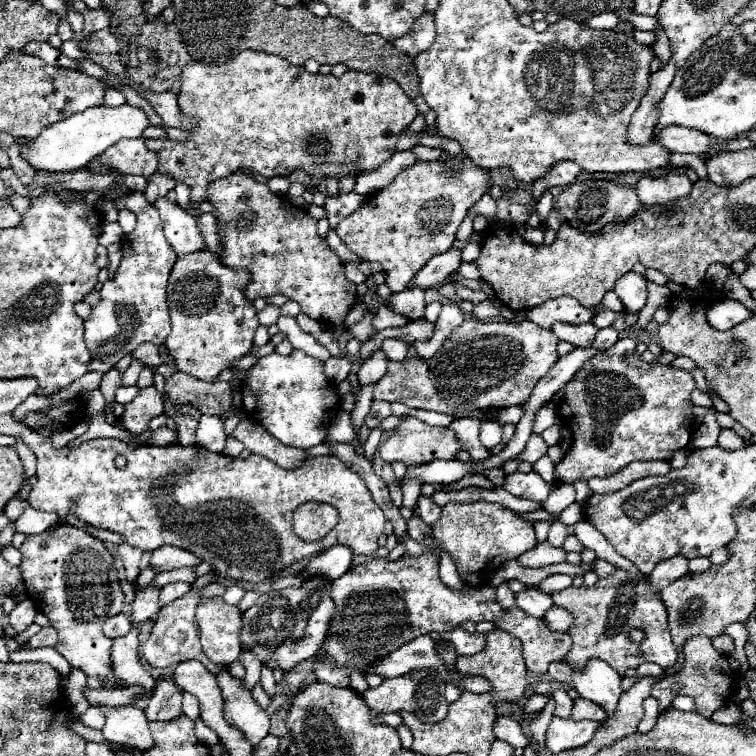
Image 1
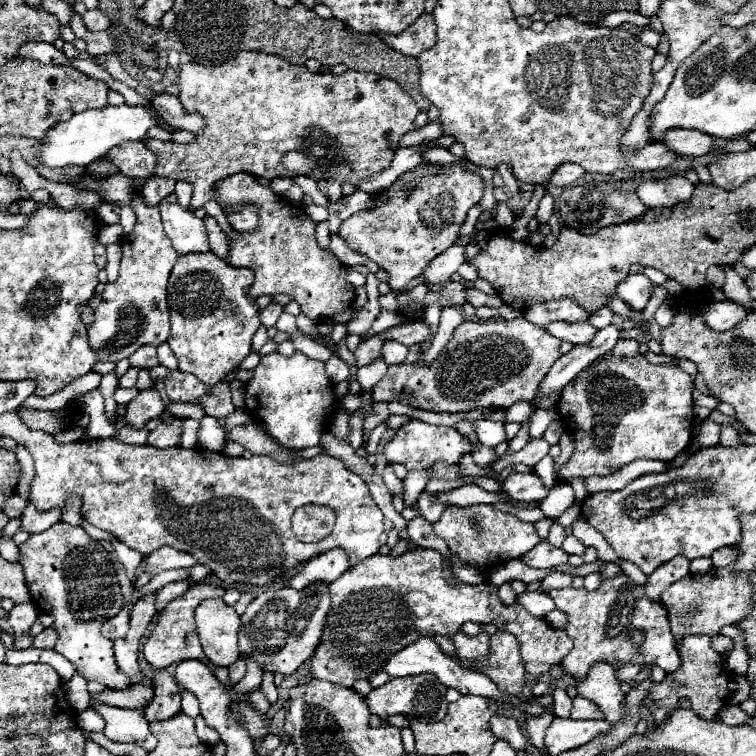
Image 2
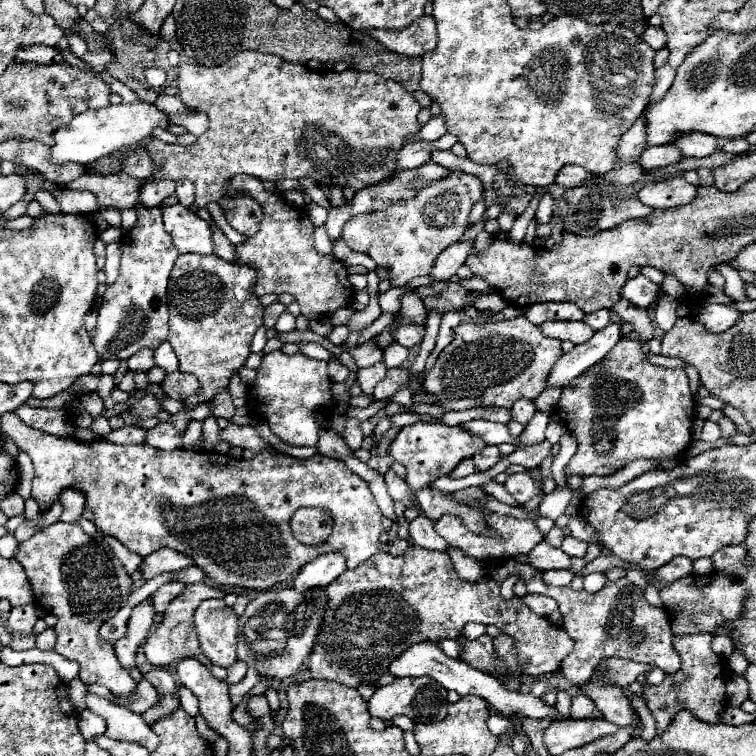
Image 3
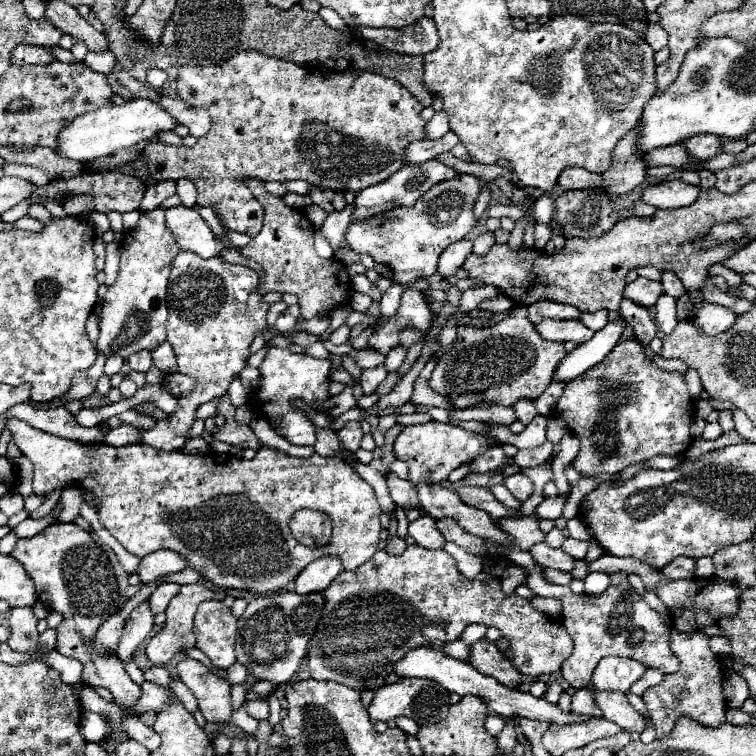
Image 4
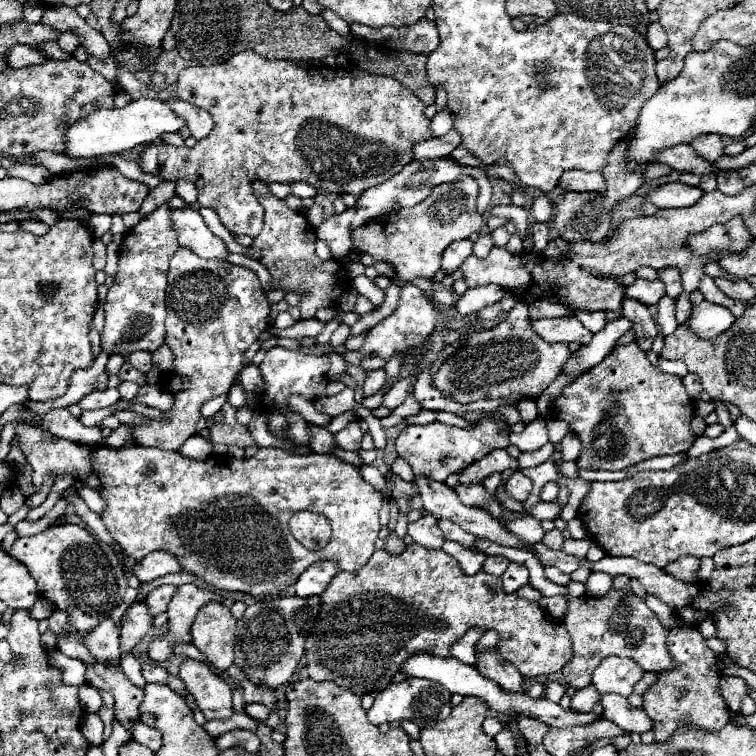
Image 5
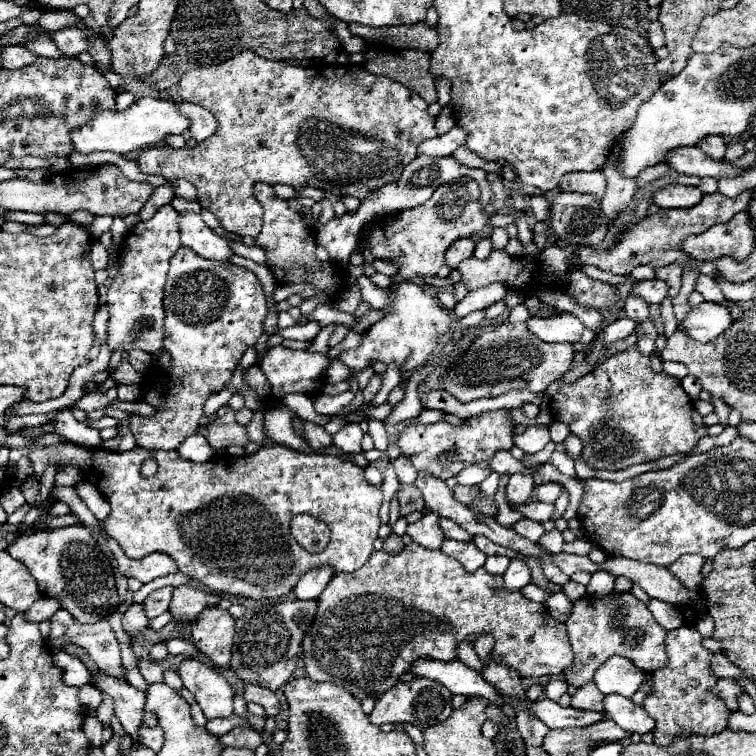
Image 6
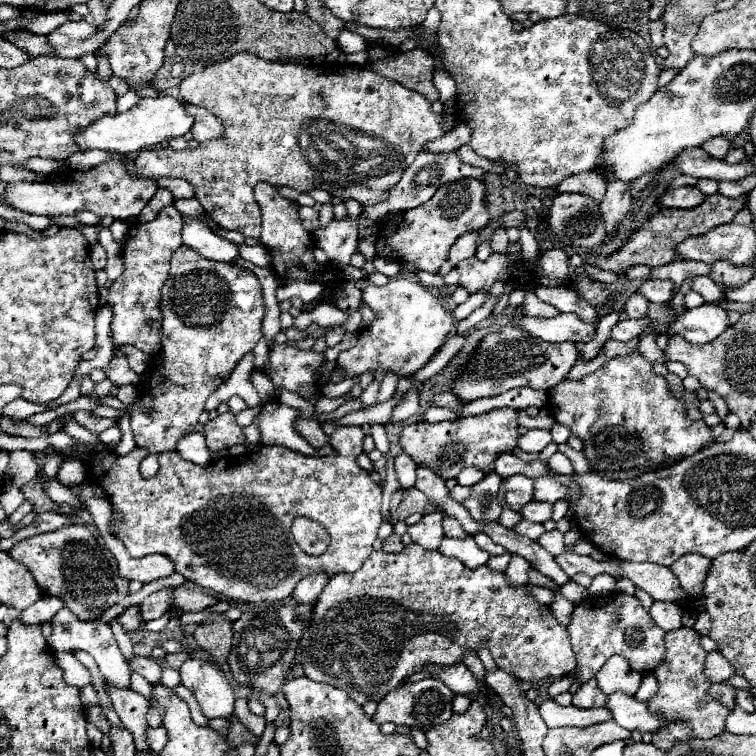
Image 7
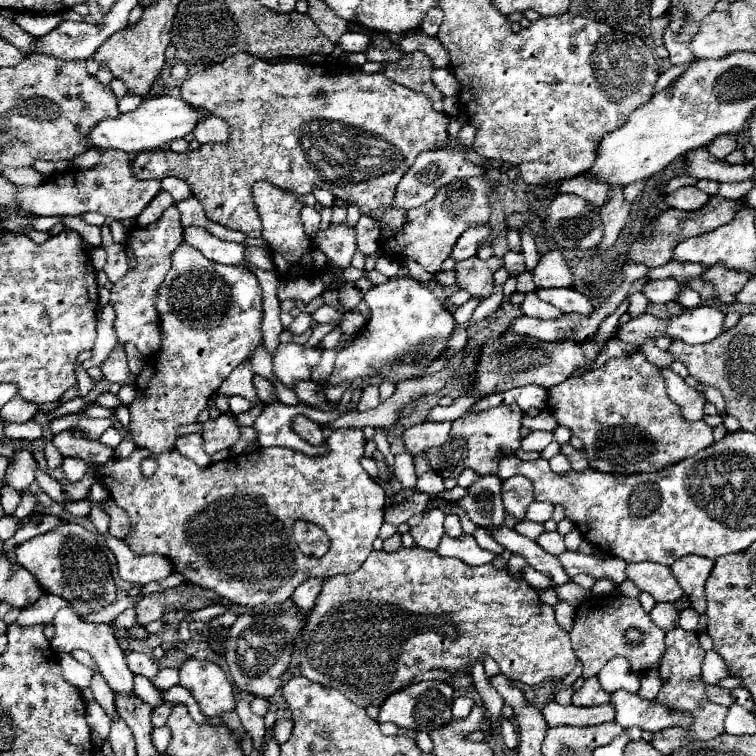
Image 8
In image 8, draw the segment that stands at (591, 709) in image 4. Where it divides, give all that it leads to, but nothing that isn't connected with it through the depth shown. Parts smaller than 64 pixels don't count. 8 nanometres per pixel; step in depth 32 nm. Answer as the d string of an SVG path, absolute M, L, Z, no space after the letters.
M592 676L592 678L584 680L582 688L578 688L578 690L574 692L572 704L574 704L574 706L600 706L600 704L608 702L610 696L612 696L612 694L606 692L606 690L600 686L598 678Z

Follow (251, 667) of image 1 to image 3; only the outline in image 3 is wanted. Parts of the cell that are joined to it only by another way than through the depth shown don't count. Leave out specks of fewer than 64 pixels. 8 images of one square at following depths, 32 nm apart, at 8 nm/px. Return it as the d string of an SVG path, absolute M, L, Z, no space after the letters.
M248 668L246 678L244 678L242 682L230 686L230 698L232 698L232 704L238 706L238 704L244 700L244 696L248 696L248 692L250 692L258 682L260 682L260 676L256 676L256 670L254 670L254 668Z

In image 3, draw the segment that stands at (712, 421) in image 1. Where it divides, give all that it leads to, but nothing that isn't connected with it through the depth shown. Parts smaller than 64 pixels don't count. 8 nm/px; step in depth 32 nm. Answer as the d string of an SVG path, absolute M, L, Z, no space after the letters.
M706 422L704 428L702 428L702 434L700 434L700 440L704 440L704 442L716 442L720 436L722 436L720 426L712 424L712 422Z

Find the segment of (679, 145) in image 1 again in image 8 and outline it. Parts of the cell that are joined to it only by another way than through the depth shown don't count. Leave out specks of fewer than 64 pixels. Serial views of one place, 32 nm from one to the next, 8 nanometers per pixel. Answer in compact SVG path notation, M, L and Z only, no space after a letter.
M720 136L716 138L714 142L710 142L710 146L706 146L708 152L712 152L712 156L718 156L718 158L726 158L730 152L738 150L738 140L734 136Z

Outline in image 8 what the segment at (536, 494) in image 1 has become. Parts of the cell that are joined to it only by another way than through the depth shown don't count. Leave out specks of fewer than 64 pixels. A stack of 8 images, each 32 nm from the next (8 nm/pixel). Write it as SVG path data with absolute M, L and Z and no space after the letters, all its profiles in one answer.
M512 476L502 482L504 508L516 520L526 520L526 510L534 502L532 482L526 476Z

